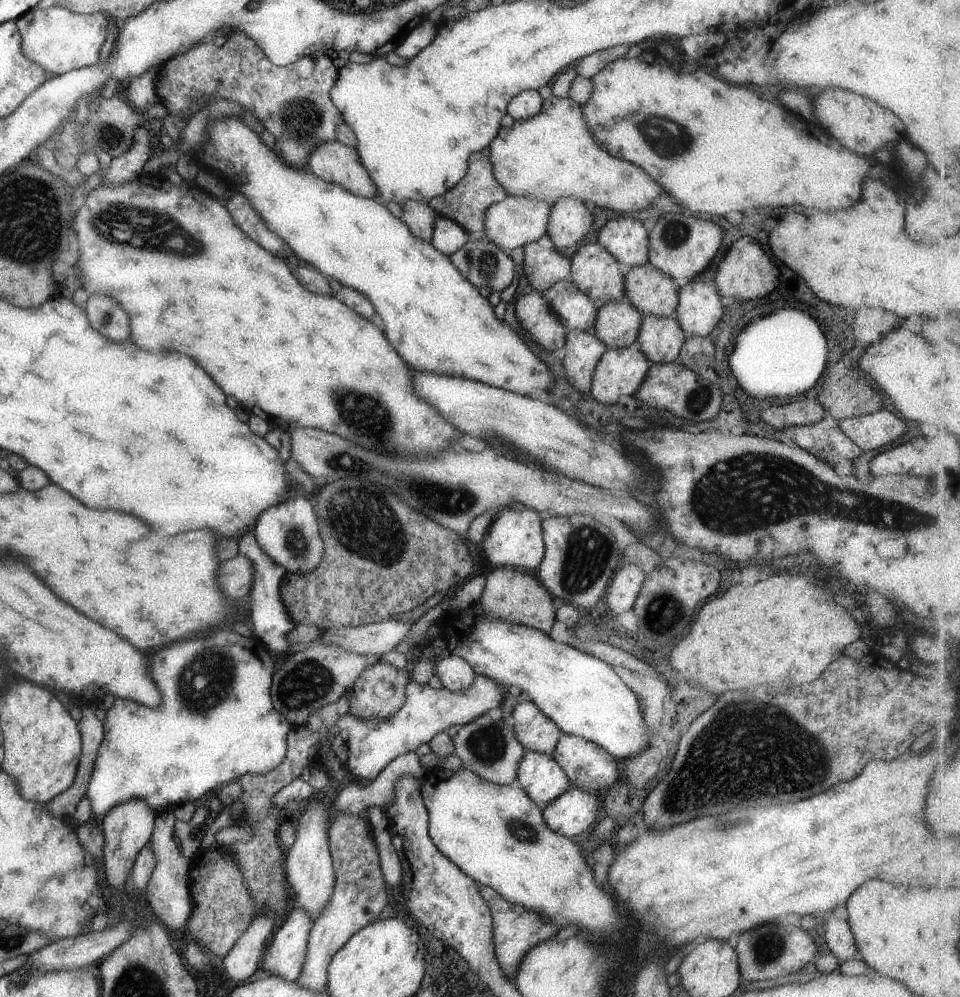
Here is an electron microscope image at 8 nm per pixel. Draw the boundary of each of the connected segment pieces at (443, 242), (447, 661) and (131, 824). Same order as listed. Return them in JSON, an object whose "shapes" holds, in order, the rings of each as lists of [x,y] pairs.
{"shapes":[[[[435,215],[430,245],[441,254],[449,256],[467,242],[467,232],[443,215]]],[[[455,655],[437,658],[434,662],[434,675],[443,687],[454,693],[466,691],[473,682],[474,672],[469,663]]],[[[129,799],[115,803],[101,818],[102,835],[104,840],[104,846],[102,848],[102,862],[105,869],[106,881],[115,889],[123,890],[123,895],[128,887],[129,874],[134,863],[134,858],[139,852],[139,849],[150,840],[154,823],[155,812],[152,808],[144,803],[143,799]]]]}

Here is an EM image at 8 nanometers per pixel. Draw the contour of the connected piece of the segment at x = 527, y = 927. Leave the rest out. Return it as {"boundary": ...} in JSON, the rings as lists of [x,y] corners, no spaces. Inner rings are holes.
{"boundary":[[[480,885],[478,889],[487,908],[490,910],[492,918],[494,957],[500,969],[504,972],[504,975],[508,979],[511,979],[523,953],[528,948],[531,948],[531,945],[536,945],[539,941],[553,938],[553,934],[557,932],[557,926],[553,926],[553,924],[544,921],[541,915],[533,912],[531,909],[510,903],[500,894],[497,894],[492,888]]]}

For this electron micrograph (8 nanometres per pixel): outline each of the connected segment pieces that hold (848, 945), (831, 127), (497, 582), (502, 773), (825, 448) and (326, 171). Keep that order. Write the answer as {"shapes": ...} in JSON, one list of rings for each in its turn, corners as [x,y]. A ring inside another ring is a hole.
{"shapes":[[[[825,914],[825,925],[823,926],[825,926],[825,935],[822,938],[833,956],[839,958],[839,964],[852,959],[856,944],[846,921],[838,921],[836,916]]],[[[823,90],[813,102],[813,116],[831,136],[835,136],[847,150],[853,150],[855,154],[873,154],[873,150],[885,142],[903,140],[903,124],[893,112],[847,90]]],[[[502,567],[486,575],[480,600],[477,603],[482,606],[486,617],[501,619],[516,625],[527,625],[548,633],[555,621],[551,598],[550,592],[537,582],[533,575],[513,570],[511,567]]],[[[478,716],[451,732],[454,755],[461,760],[464,769],[474,772],[480,779],[496,785],[511,785],[516,780],[516,768],[527,750],[517,742],[511,728],[505,728],[501,719],[491,722]]],[[[827,414],[820,421],[785,427],[782,431],[798,447],[827,463],[835,463],[841,458],[851,462],[862,452],[841,432],[837,421]]],[[[336,139],[323,141],[315,145],[311,149],[311,152],[308,152],[305,168],[323,180],[340,184],[355,196],[376,199],[376,186],[372,183],[371,177],[367,174],[365,167],[360,163],[360,158],[355,147],[341,144]]]]}

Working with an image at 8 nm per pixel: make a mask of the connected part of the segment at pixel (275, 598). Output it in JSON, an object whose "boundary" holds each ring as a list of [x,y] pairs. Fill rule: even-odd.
{"boundary":[[[251,529],[245,530],[243,536],[237,541],[238,554],[249,560],[252,566],[252,581],[248,590],[252,634],[267,646],[269,652],[281,652],[285,650],[287,642],[291,643],[285,635],[295,626],[280,599],[279,585],[287,572],[264,554],[256,543]]]}

